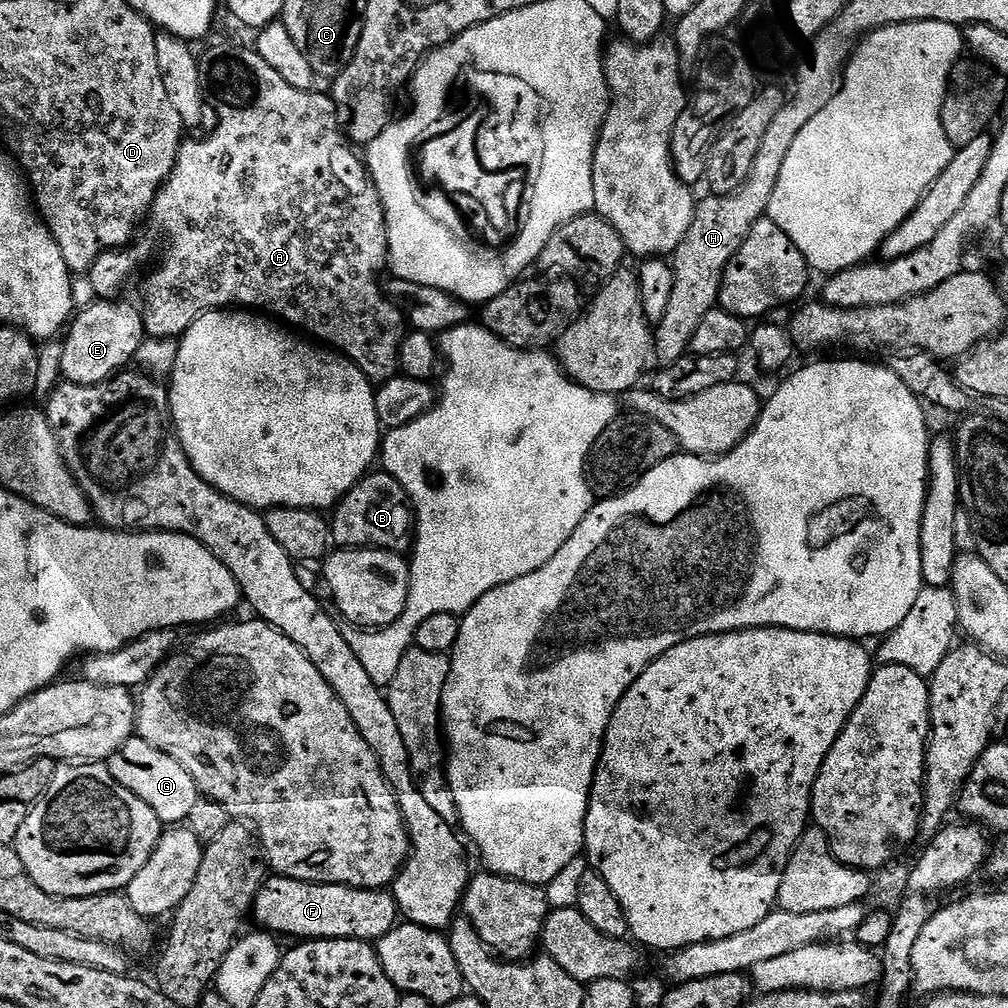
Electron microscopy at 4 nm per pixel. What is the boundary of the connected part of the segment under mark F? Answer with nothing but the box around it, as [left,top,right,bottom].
[254,875,398,940]

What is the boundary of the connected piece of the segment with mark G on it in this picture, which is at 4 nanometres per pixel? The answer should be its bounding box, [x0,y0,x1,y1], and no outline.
[108,735,201,826]

